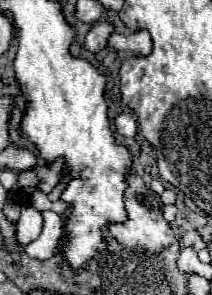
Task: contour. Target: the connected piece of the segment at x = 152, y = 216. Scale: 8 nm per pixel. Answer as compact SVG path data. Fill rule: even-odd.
M131 170L127 172L125 210L127 210L127 222L119 222L119 224L107 226L109 234L113 238L117 238L123 246L145 248L145 250L151 250L151 252L161 252L165 246L169 246L175 240L173 230L169 228L167 220L161 214L161 204L157 202L155 194L145 186L145 182L141 180L141 176L137 172L131 172Z

